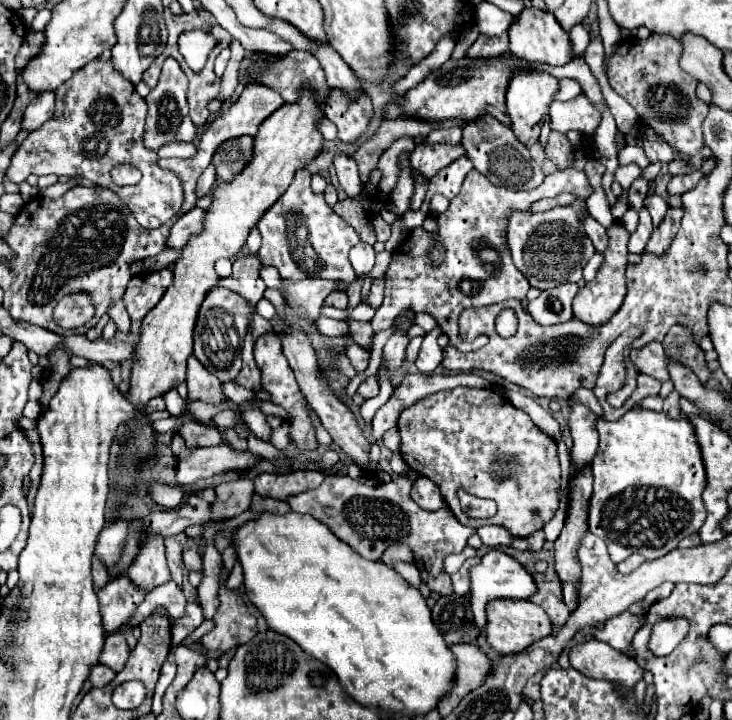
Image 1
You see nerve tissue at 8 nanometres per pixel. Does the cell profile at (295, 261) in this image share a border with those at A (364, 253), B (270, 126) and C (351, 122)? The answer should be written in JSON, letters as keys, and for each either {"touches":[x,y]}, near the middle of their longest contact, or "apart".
{"A":{"touches":[349,259]},"B":{"touches":[280,195]},"C":"apart"}

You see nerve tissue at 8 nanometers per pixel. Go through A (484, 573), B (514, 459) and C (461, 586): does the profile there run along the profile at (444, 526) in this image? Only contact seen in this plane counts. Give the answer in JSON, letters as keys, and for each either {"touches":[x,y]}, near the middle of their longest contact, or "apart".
{"A":"apart","B":{"touches":[457,518]},"C":{"touches":[451,583]}}

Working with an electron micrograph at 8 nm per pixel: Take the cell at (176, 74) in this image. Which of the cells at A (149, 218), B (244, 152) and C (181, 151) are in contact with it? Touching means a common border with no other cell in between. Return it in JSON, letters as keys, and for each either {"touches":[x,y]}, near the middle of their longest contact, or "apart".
{"A":{"touches":[144,129]},"B":"apart","C":{"touches":[176,142]}}

